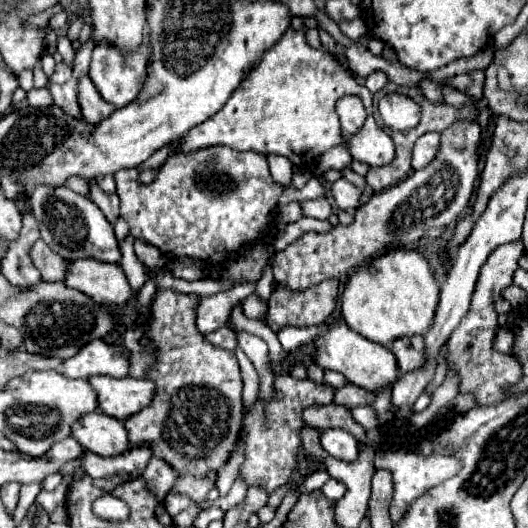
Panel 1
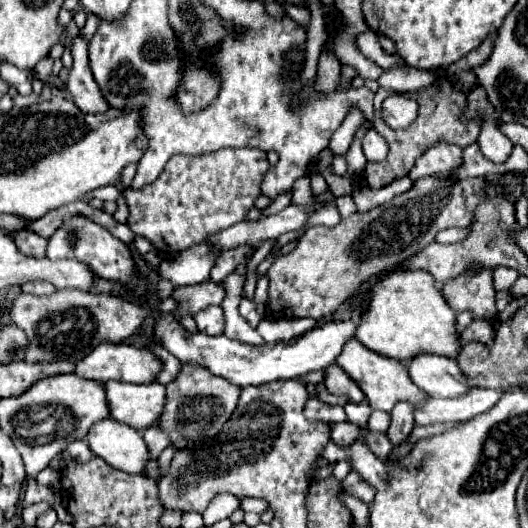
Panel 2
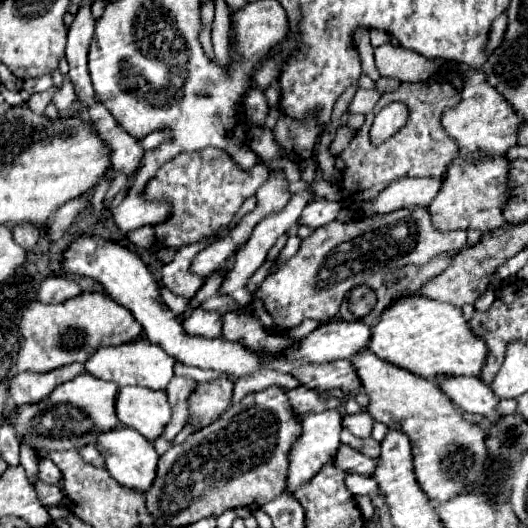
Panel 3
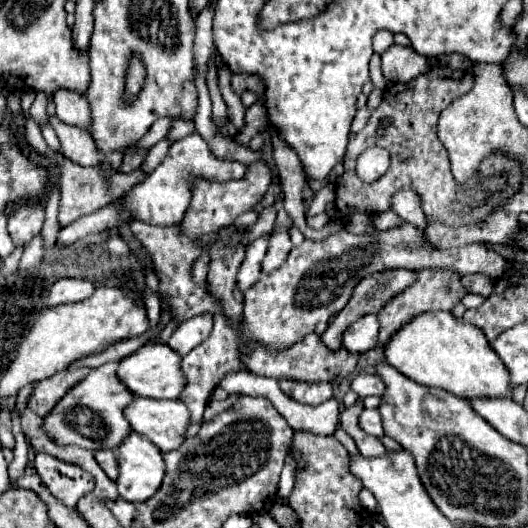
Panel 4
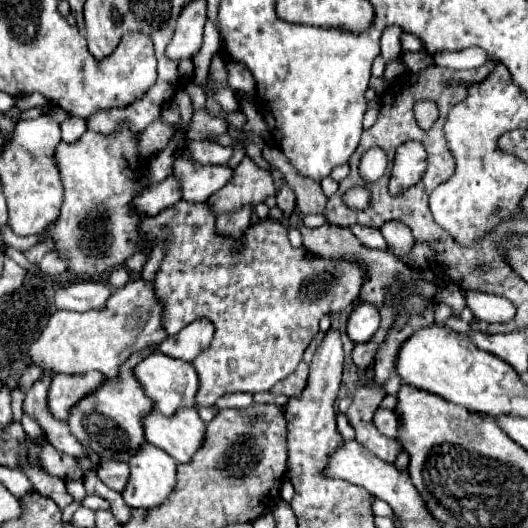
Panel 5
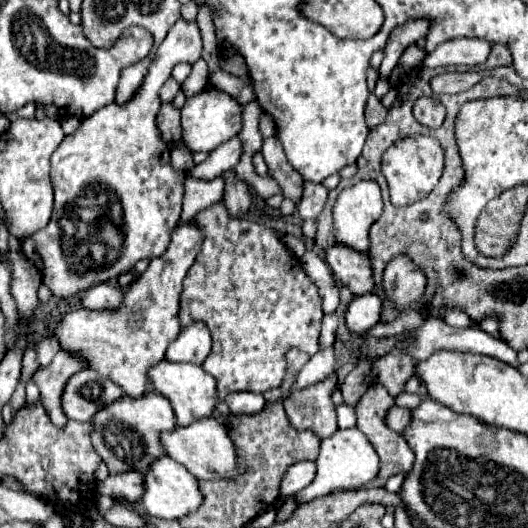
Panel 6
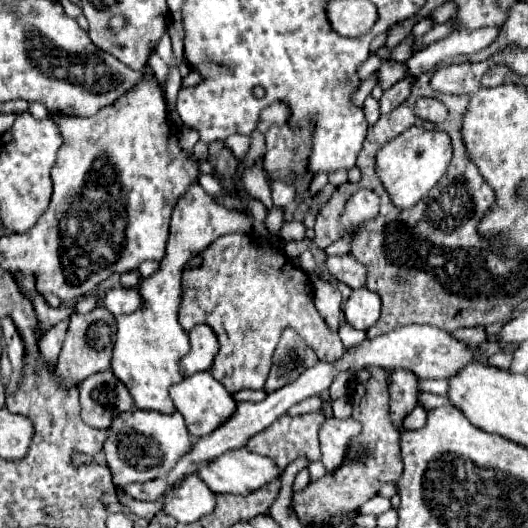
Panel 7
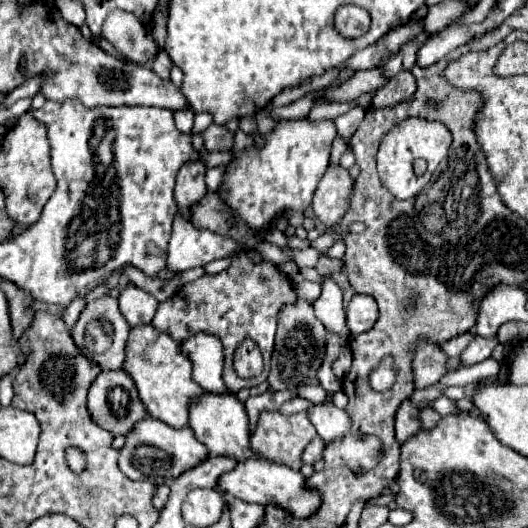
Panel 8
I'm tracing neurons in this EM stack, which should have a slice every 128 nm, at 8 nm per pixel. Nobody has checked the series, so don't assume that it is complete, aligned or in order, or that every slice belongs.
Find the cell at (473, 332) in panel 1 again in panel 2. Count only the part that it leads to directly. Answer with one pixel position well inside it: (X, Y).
(504, 278)

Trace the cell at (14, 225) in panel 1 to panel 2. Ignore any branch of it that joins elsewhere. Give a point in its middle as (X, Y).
(31, 245)

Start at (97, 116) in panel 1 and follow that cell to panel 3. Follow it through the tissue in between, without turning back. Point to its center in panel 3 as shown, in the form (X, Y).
(80, 35)

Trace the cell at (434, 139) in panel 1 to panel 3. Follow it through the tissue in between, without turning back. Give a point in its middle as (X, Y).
(525, 152)

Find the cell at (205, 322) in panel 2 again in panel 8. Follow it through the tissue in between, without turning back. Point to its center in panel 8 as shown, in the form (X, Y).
(205, 351)

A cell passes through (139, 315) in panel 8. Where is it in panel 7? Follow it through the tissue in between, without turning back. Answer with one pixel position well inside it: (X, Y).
(120, 301)

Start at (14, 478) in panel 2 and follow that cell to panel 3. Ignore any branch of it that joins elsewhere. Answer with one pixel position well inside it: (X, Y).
(8, 442)

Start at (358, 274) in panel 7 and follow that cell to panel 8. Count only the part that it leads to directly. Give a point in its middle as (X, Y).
(326, 266)

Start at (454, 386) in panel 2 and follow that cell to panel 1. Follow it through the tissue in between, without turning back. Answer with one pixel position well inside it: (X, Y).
(411, 356)

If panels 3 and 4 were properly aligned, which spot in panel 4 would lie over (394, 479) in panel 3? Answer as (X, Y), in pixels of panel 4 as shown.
(394, 479)

